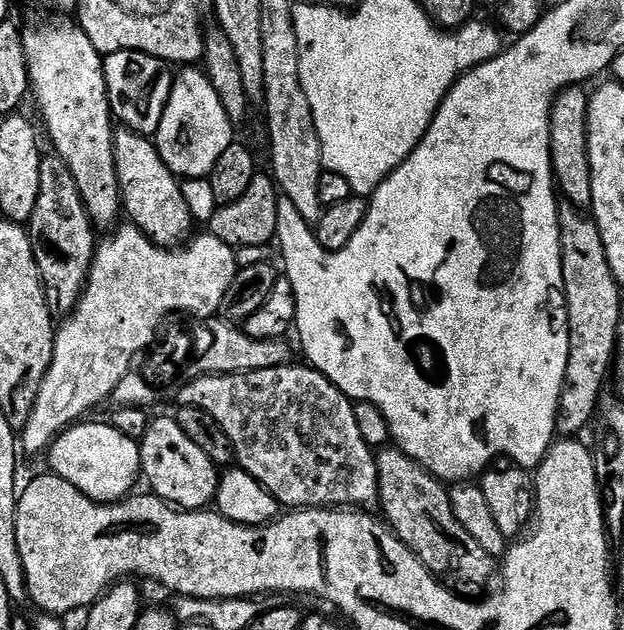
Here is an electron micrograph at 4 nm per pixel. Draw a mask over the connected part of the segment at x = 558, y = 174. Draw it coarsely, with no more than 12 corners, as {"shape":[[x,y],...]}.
{"shape":[[588,92],[551,105],[551,173],[562,198],[590,208]]}

